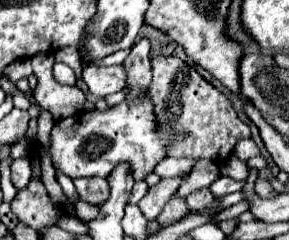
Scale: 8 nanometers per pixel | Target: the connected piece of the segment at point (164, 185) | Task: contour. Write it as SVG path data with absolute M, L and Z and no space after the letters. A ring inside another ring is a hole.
M179 174L179 176L173 176L173 178L161 178L159 184L151 186L149 192L139 200L139 210L143 212L143 216L147 220L155 220L163 206L169 202L169 198L179 190L179 186L189 178L189 174Z

